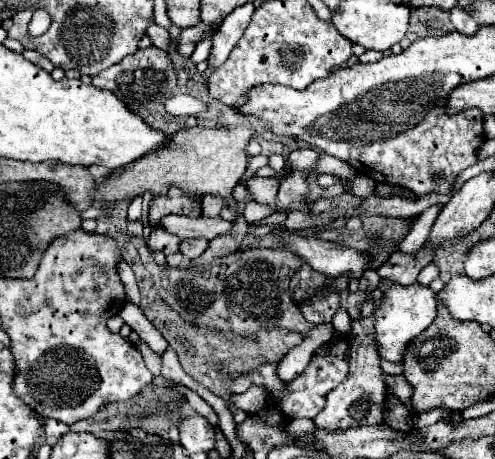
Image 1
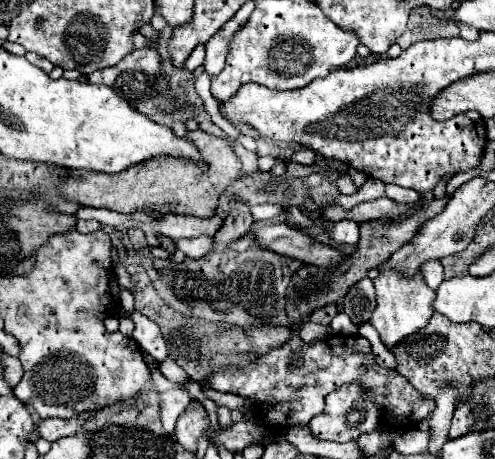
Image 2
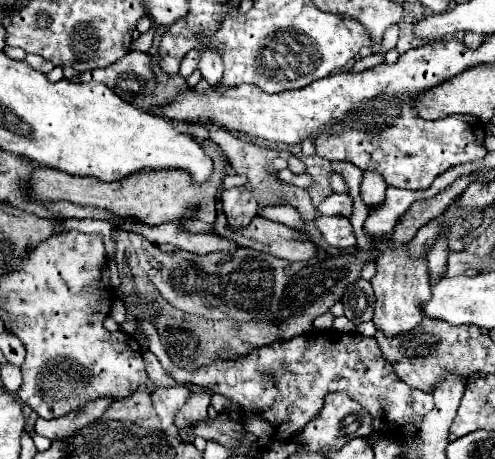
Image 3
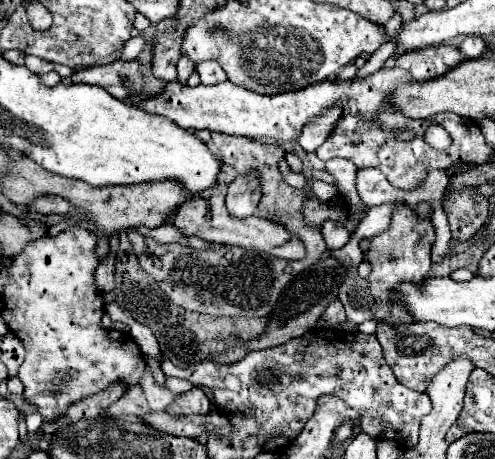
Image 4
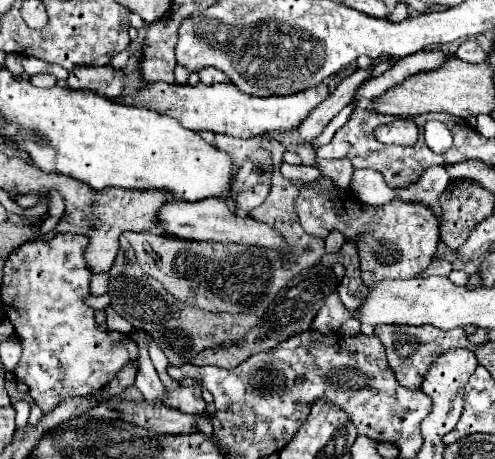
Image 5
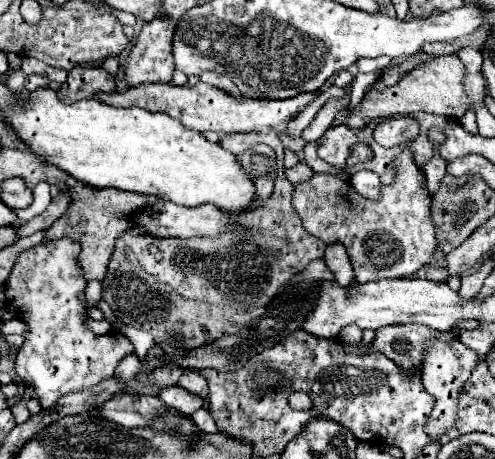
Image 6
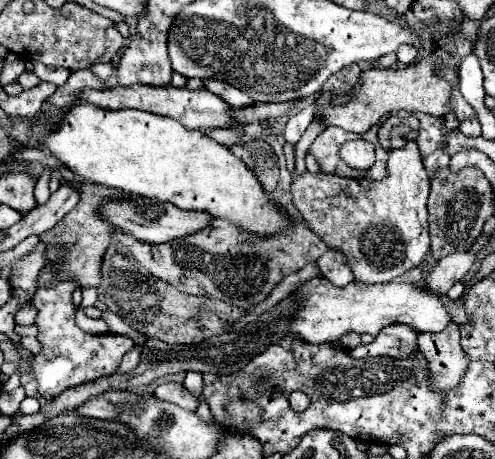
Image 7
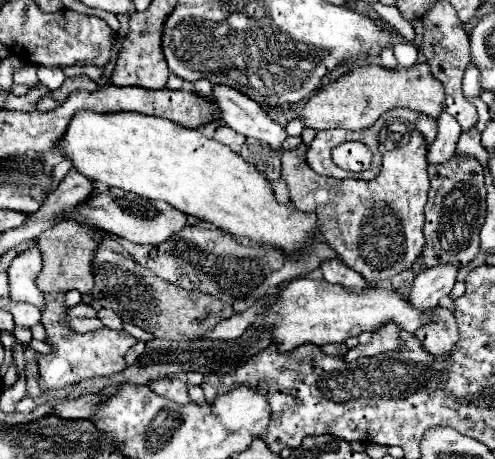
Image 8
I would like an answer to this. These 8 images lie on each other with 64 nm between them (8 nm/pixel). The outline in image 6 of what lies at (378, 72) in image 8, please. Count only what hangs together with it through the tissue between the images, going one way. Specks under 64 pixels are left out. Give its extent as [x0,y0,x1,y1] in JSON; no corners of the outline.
[346,56,472,128]

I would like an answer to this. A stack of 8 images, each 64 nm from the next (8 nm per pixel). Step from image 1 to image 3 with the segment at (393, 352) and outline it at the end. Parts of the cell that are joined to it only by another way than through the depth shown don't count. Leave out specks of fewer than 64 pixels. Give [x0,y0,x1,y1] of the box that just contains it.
[370,246,432,336]

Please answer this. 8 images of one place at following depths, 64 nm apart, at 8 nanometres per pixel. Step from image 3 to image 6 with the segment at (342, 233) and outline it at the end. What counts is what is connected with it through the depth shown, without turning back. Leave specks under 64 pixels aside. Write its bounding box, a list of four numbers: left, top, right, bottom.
[324,242,354,286]

